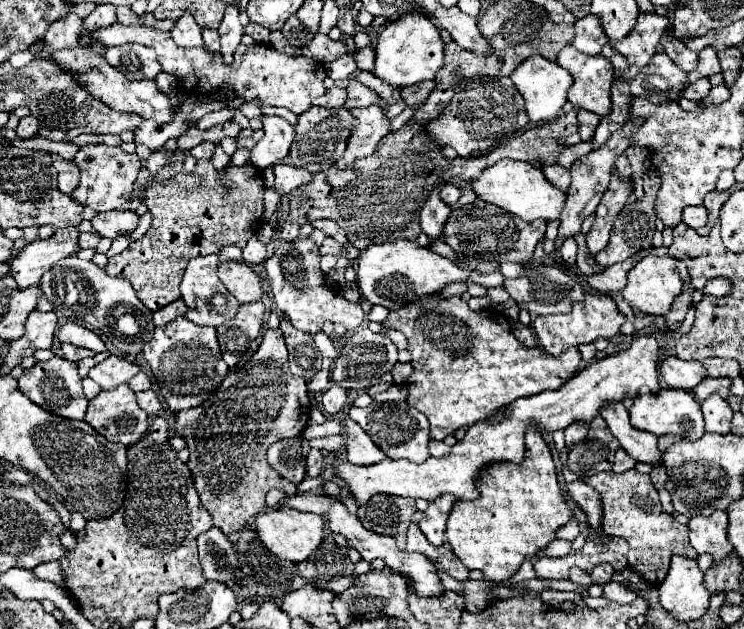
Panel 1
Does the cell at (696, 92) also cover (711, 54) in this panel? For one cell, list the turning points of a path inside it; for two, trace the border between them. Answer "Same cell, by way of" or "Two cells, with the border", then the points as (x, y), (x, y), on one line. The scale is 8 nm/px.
Two cells, with the border (686, 85), (693, 83), (694, 81), (700, 80), (702, 77), (710, 78)

